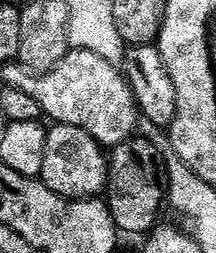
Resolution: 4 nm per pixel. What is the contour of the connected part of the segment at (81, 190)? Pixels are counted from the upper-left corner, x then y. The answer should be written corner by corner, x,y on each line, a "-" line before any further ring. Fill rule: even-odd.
56,124
48,128
46,154
42,158
39,179
54,194
65,196
68,200
96,198
105,191
108,183
108,161
105,149
86,130
78,126

